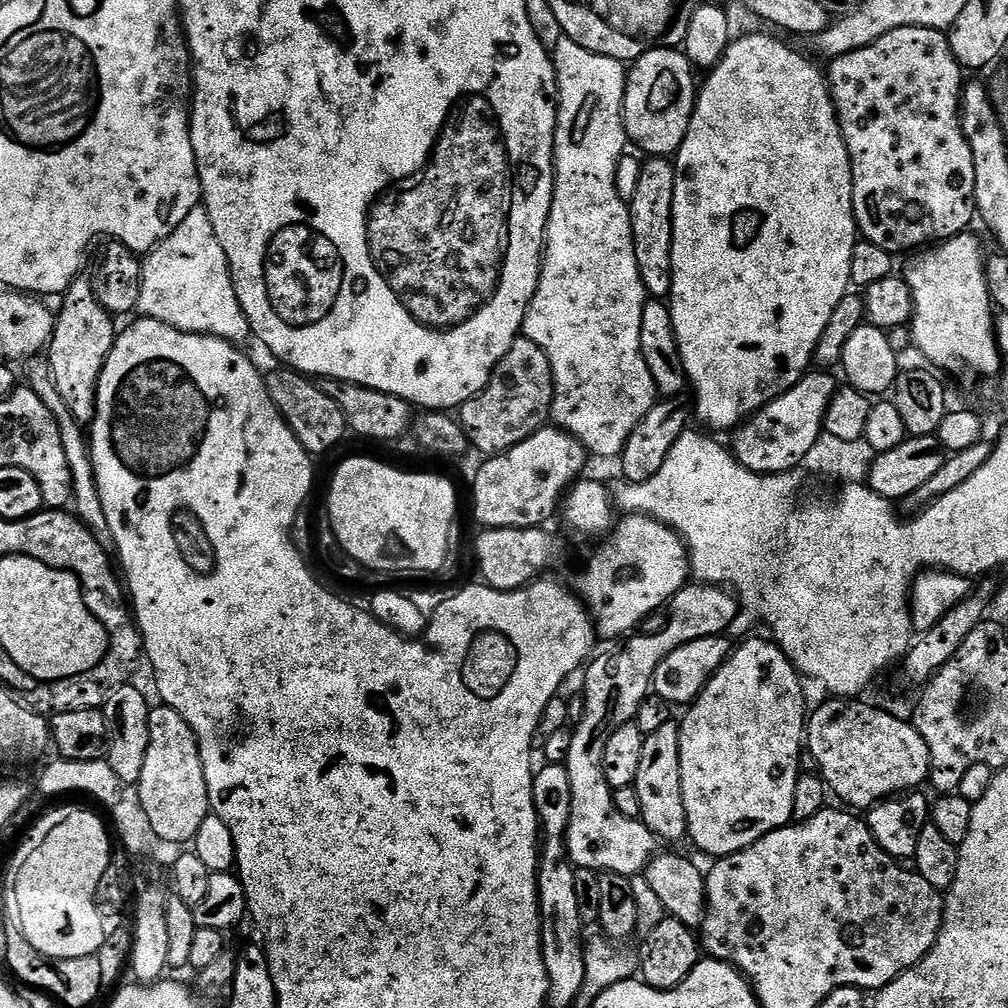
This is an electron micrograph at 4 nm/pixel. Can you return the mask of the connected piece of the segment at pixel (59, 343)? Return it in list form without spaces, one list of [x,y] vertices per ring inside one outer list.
[[[76,279],[63,293],[60,302],[60,312],[58,308],[55,313],[56,329],[46,349],[48,371],[58,386],[58,394],[62,394],[62,402],[70,406],[70,412],[79,424],[88,426],[96,416],[98,378],[116,341],[117,321],[111,312],[105,310],[102,302],[98,302],[91,279]]]

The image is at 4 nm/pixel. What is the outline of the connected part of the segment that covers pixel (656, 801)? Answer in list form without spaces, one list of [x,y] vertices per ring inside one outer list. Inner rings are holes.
[[[669,722],[647,733],[642,746],[642,763],[635,785],[642,802],[640,819],[657,841],[680,840],[688,836],[686,806],[682,802],[682,766],[680,765],[680,724]]]

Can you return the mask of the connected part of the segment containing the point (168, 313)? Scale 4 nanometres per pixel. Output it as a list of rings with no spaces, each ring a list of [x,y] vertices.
[[[204,207],[190,210],[178,230],[143,257],[140,269],[142,290],[138,294],[138,312],[141,317],[166,322],[174,330],[217,336],[237,346],[252,336],[252,328],[234,290],[226,250],[222,250],[222,242],[218,242],[218,234],[214,234],[210,214]]]

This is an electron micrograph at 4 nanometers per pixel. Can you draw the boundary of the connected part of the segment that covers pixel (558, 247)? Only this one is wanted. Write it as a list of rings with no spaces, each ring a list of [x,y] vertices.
[[[567,38],[558,42],[558,46],[551,49],[552,62],[556,66],[556,181],[552,191],[552,205],[548,215],[548,230],[544,234],[544,255],[540,265],[540,281],[536,287],[534,298],[526,310],[526,318],[522,329],[523,339],[534,342],[534,346],[541,348],[552,367],[552,414],[551,423],[557,428],[563,428],[571,436],[576,437],[593,457],[619,457],[624,451],[630,434],[646,418],[646,414],[657,404],[658,393],[654,386],[654,378],[650,374],[650,366],[646,366],[646,358],[642,354],[642,310],[650,297],[642,286],[642,274],[638,274],[638,258],[634,254],[634,234],[632,233],[632,213],[629,205],[618,194],[616,185],[616,171],[618,162],[629,147],[628,132],[624,128],[624,86],[626,83],[625,61],[606,58],[602,54],[594,54],[578,42]]]

